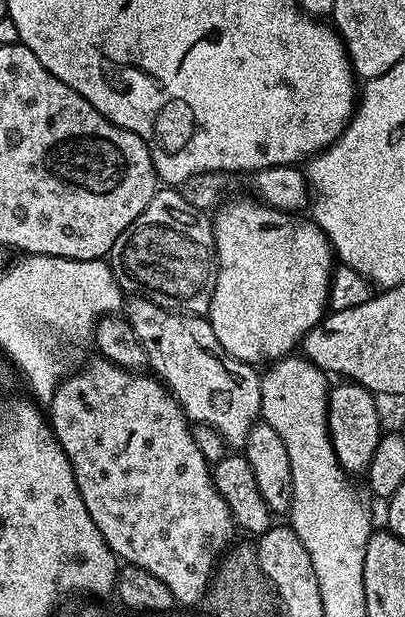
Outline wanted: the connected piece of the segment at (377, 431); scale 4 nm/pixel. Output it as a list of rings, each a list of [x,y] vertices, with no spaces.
[[[338,383],[326,401],[326,417],[324,425],[328,430],[328,440],[336,451],[336,459],[347,475],[365,474],[368,463],[372,459],[372,451],[376,451],[376,443],[380,443],[384,432],[382,417],[378,414],[379,398],[370,390],[357,383]]]

